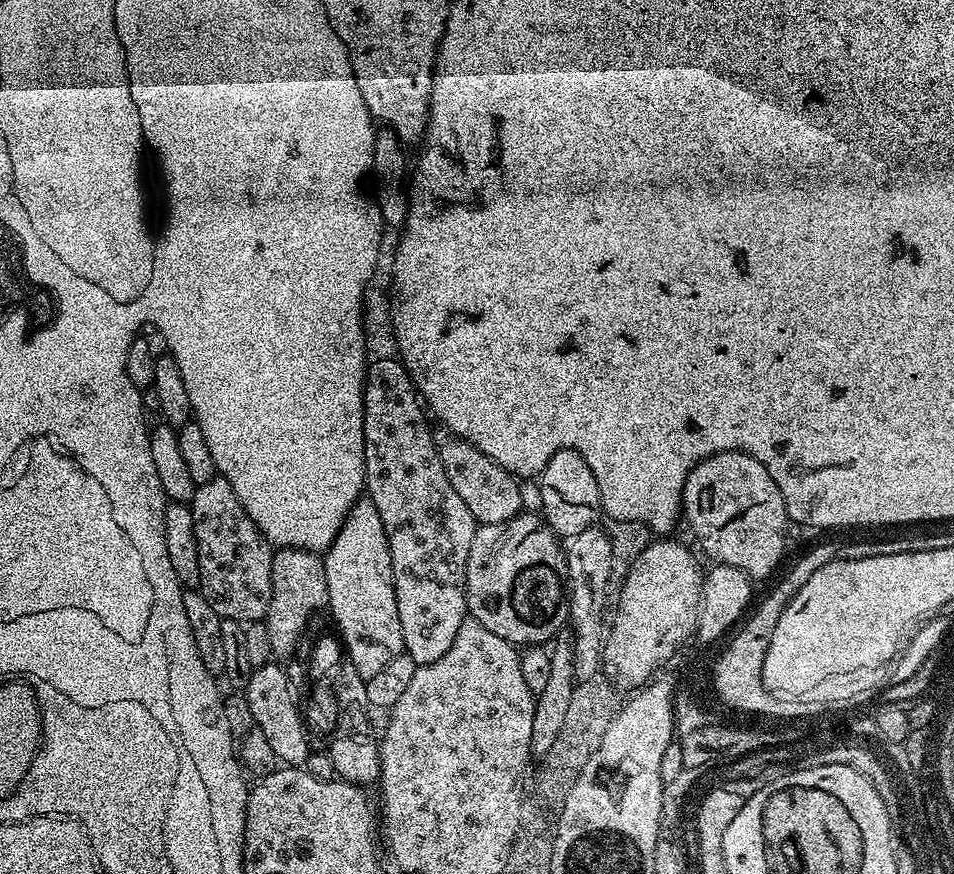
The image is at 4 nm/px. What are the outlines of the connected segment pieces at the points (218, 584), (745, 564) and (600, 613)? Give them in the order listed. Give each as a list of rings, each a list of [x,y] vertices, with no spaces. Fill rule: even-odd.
[[[218,474],[210,482],[199,485],[190,507],[197,536],[199,592],[214,606],[221,620],[233,620],[242,625],[263,621],[272,593],[273,545],[260,533],[250,514],[242,510],[234,486],[230,486],[224,476]]]
[[[745,452],[714,454],[690,470],[684,487],[682,516],[685,521],[688,519],[688,524],[692,527],[701,550],[709,556],[709,561],[734,566],[752,577],[753,581],[760,582],[763,576],[770,575],[784,556],[784,535],[790,529],[790,521],[782,490],[774,486],[774,478],[770,478],[766,466]]]
[[[593,526],[582,530],[582,534],[567,537],[563,549],[570,639],[576,650],[576,671],[584,674],[591,660],[601,659],[602,645],[606,639],[604,607],[608,604],[608,583],[612,580],[612,564],[614,565],[611,538],[604,528]]]

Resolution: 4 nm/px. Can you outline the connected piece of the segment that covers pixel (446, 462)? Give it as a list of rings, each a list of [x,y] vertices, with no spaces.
[[[437,427],[434,435],[442,470],[446,470],[446,478],[450,478],[450,486],[454,486],[458,498],[466,502],[466,510],[470,510],[477,525],[501,524],[520,515],[525,504],[520,497],[521,481],[517,477],[507,472],[502,466],[498,466],[498,462],[494,462],[486,454],[482,454],[478,446],[458,438],[447,428]]]

